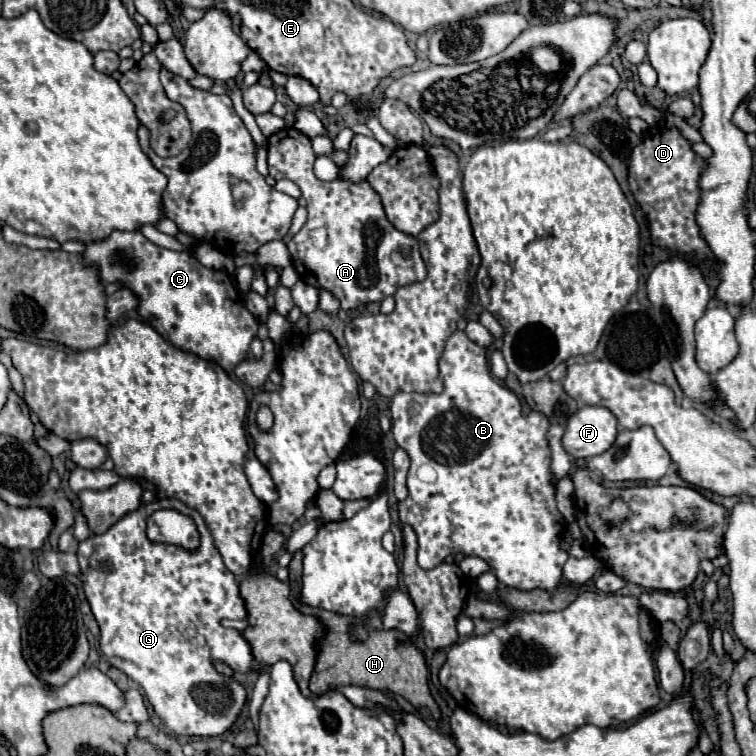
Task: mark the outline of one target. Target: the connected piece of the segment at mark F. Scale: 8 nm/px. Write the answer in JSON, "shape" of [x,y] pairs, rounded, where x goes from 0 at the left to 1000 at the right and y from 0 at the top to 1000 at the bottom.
{"shape":[[[771,537],[750,558],[742,579],[745,593],[761,608],[790,603],[811,587],[816,553],[798,537]]]}

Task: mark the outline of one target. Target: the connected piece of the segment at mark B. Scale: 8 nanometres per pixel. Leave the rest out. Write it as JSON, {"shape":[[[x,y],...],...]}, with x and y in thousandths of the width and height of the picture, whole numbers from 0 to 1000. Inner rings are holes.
{"shape":[[[602,437],[589,460],[586,468],[581,474],[581,500],[586,505],[586,519],[581,521],[554,521],[554,519],[525,519],[517,526],[517,556],[520,556],[520,577],[528,593],[533,593],[541,606],[544,606],[544,619],[538,627],[538,646],[541,646],[541,656],[528,664],[528,685],[533,693],[544,693],[552,704],[552,714],[554,714],[554,728],[552,728],[552,743],[557,751],[570,754],[578,746],[583,746],[594,733],[602,730],[612,730],[618,735],[631,735],[636,741],[642,741],[649,751],[649,757],[657,762],[657,767],[665,775],[673,778],[684,778],[684,780],[731,780],[742,762],[745,762],[745,749],[753,738],[750,730],[745,730],[739,725],[739,714],[745,709],[745,698],[747,698],[747,688],[739,680],[737,669],[734,669],[734,640],[731,632],[726,627],[726,614],[729,614],[729,595],[726,587],[721,582],[721,571],[726,566],[726,556],[713,548],[713,545],[700,545],[700,550],[689,548],[689,532],[681,524],[681,519],[676,519],[673,513],[663,511],[647,492],[644,484],[644,463],[634,455],[628,455],[626,450],[618,447],[618,442],[612,437]]]}

